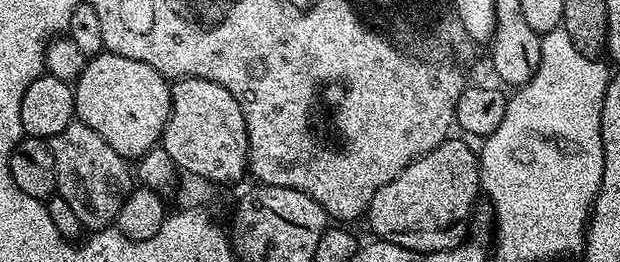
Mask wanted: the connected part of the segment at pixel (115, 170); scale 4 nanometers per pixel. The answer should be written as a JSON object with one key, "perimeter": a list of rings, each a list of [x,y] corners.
{"perimeter":[[[68,124],[66,130],[51,137],[50,143],[56,167],[56,192],[70,204],[83,227],[99,230],[115,225],[124,200],[134,188],[129,161],[118,155],[102,134],[90,130],[88,124]]]}

